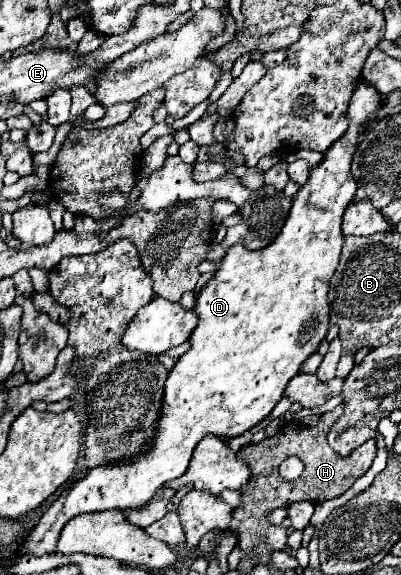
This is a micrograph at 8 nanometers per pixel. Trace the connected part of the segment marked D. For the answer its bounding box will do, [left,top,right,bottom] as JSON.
[18,81,382,555]

